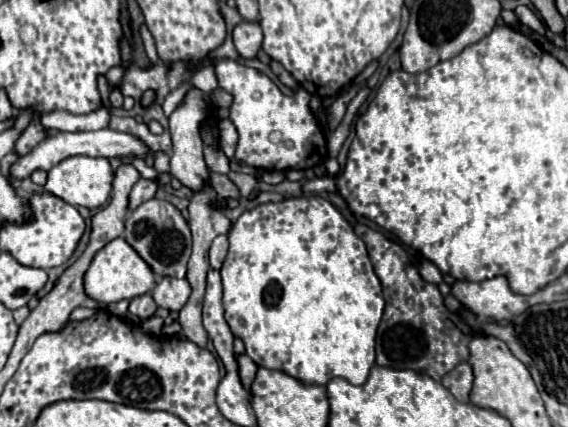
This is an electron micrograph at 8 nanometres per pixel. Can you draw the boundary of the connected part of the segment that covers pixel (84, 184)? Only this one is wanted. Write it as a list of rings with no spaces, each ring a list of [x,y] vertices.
[[[69,157],[63,159],[61,163],[57,163],[49,173],[47,173],[47,183],[45,183],[45,191],[49,191],[51,195],[63,199],[65,203],[73,205],[73,207],[89,207],[89,209],[97,209],[101,207],[111,193],[111,181],[113,181],[113,171],[107,159],[103,157]]]

